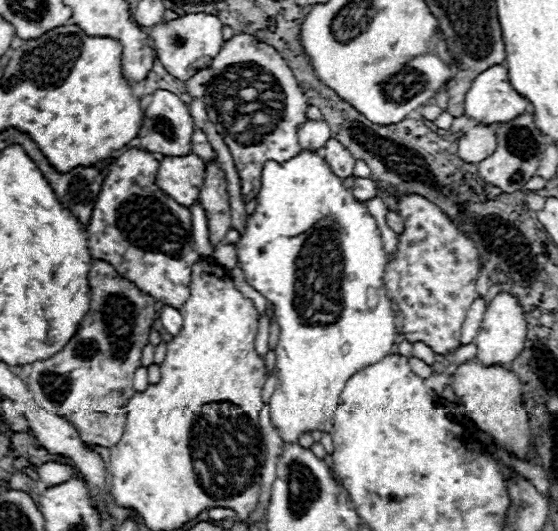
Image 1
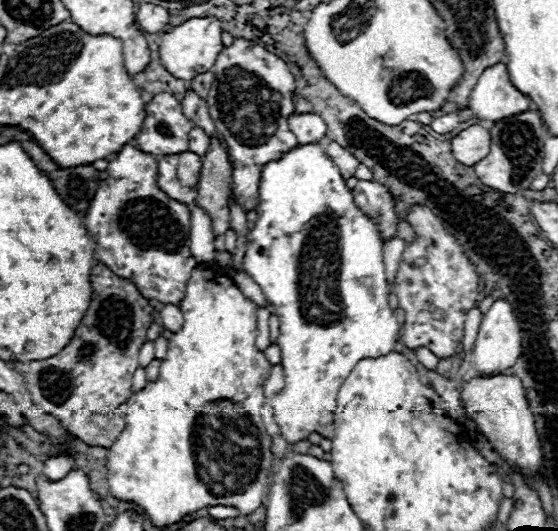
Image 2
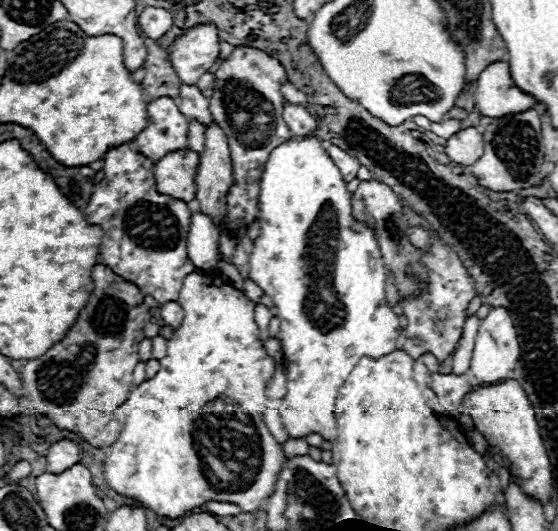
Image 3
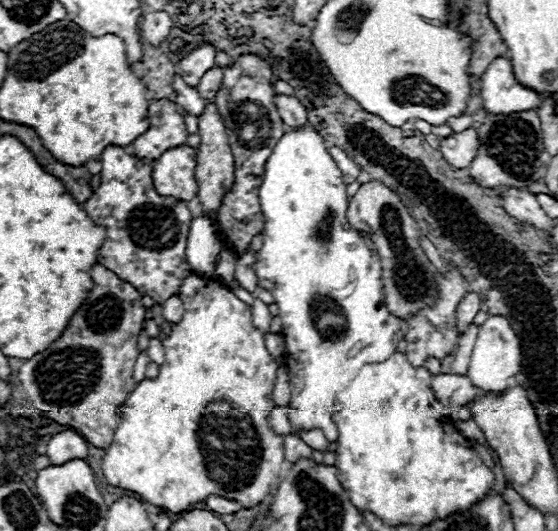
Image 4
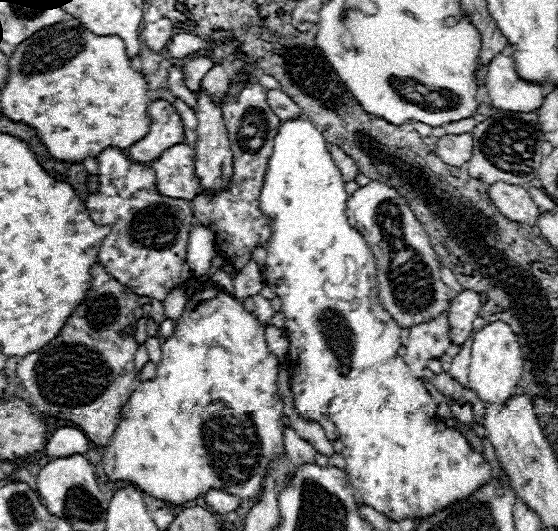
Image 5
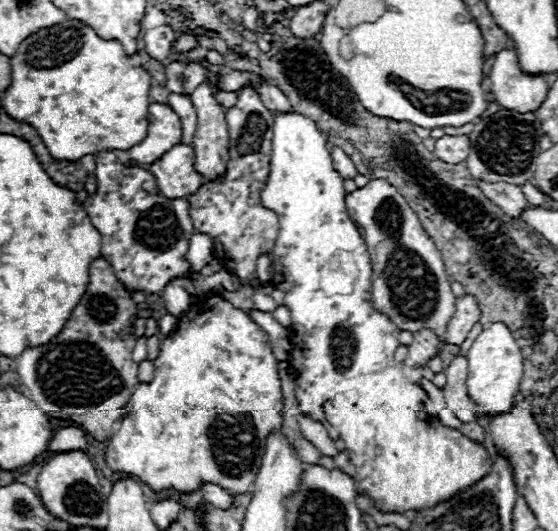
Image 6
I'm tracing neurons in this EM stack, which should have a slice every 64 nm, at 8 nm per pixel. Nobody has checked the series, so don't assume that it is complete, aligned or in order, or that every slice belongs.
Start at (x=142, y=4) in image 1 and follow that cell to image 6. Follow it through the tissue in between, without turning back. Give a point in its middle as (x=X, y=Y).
(x=159, y=41)

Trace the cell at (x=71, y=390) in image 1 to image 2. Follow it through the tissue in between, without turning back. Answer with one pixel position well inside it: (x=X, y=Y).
(x=84, y=386)

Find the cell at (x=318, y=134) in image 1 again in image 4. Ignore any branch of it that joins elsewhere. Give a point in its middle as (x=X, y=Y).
(x=294, y=115)

